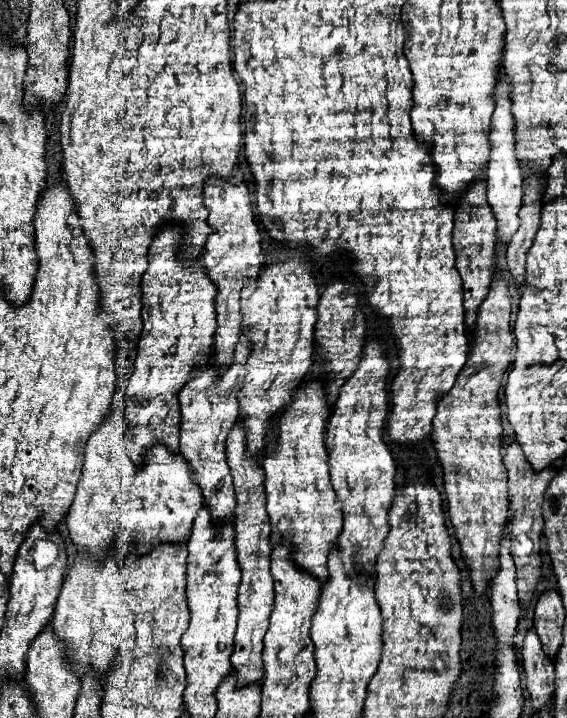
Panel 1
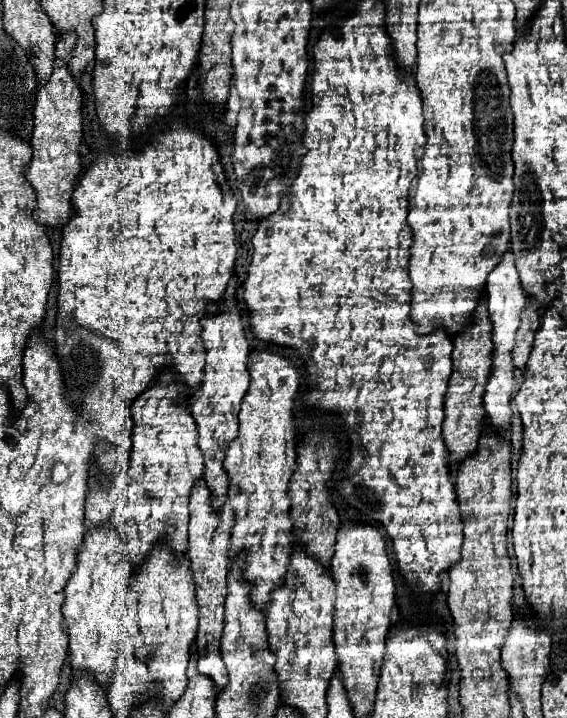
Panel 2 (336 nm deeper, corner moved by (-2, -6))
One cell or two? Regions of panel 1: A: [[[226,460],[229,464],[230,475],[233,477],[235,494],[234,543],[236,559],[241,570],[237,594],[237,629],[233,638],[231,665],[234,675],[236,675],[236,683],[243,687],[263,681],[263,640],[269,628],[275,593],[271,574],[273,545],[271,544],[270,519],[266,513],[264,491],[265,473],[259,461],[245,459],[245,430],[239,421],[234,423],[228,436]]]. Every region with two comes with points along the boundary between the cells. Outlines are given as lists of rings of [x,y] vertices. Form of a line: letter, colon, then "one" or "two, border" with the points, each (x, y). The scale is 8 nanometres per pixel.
A: one

